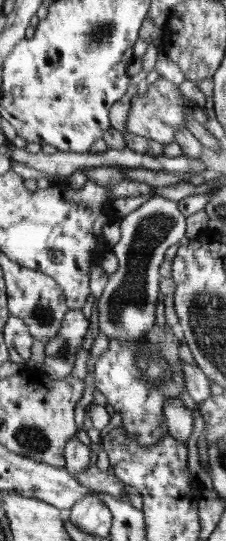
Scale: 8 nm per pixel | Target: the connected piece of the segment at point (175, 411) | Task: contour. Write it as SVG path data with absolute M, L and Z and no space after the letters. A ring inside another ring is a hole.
M168 400L164 404L164 419L168 420L166 427L170 441L187 446L194 429L194 418L182 400Z

